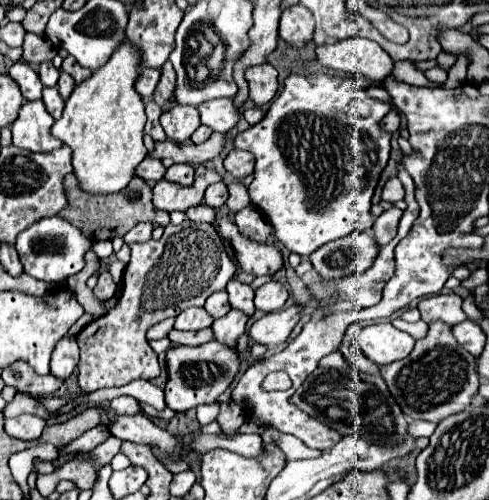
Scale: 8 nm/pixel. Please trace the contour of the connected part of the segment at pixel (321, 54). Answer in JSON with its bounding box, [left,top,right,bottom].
[315,37,393,81]

